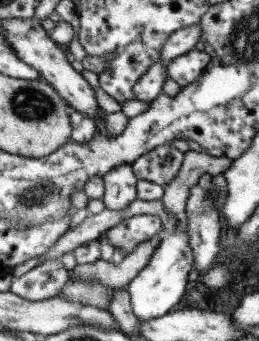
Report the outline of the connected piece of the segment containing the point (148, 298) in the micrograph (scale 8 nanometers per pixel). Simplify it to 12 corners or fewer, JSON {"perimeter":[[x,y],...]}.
{"perimeter":[[188,225],[126,286],[140,322],[169,314],[194,264]]}

